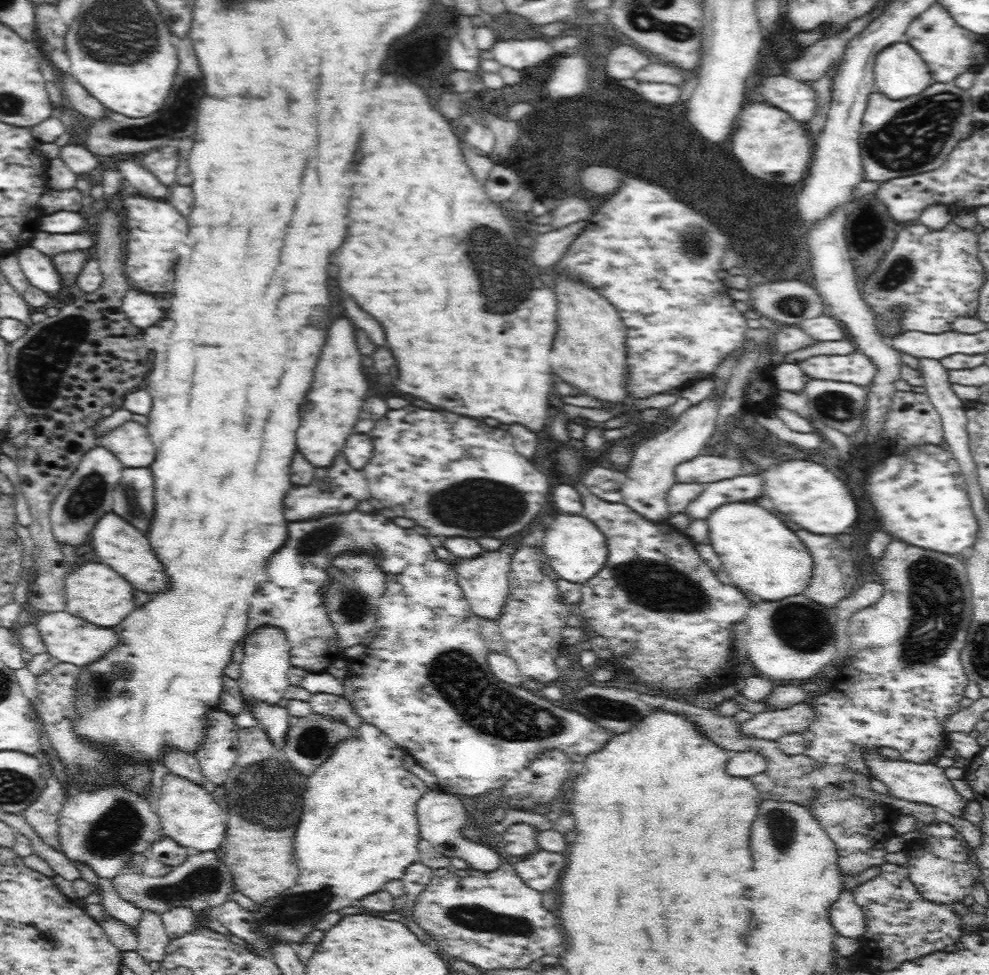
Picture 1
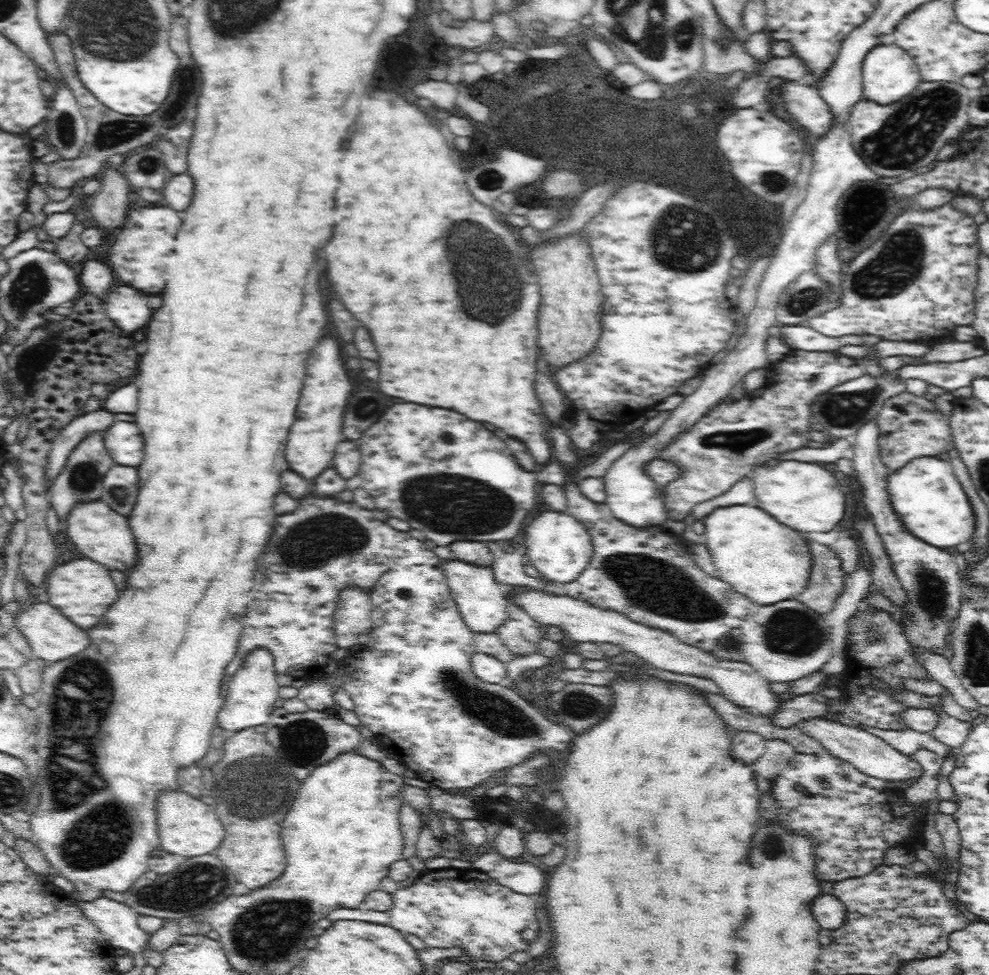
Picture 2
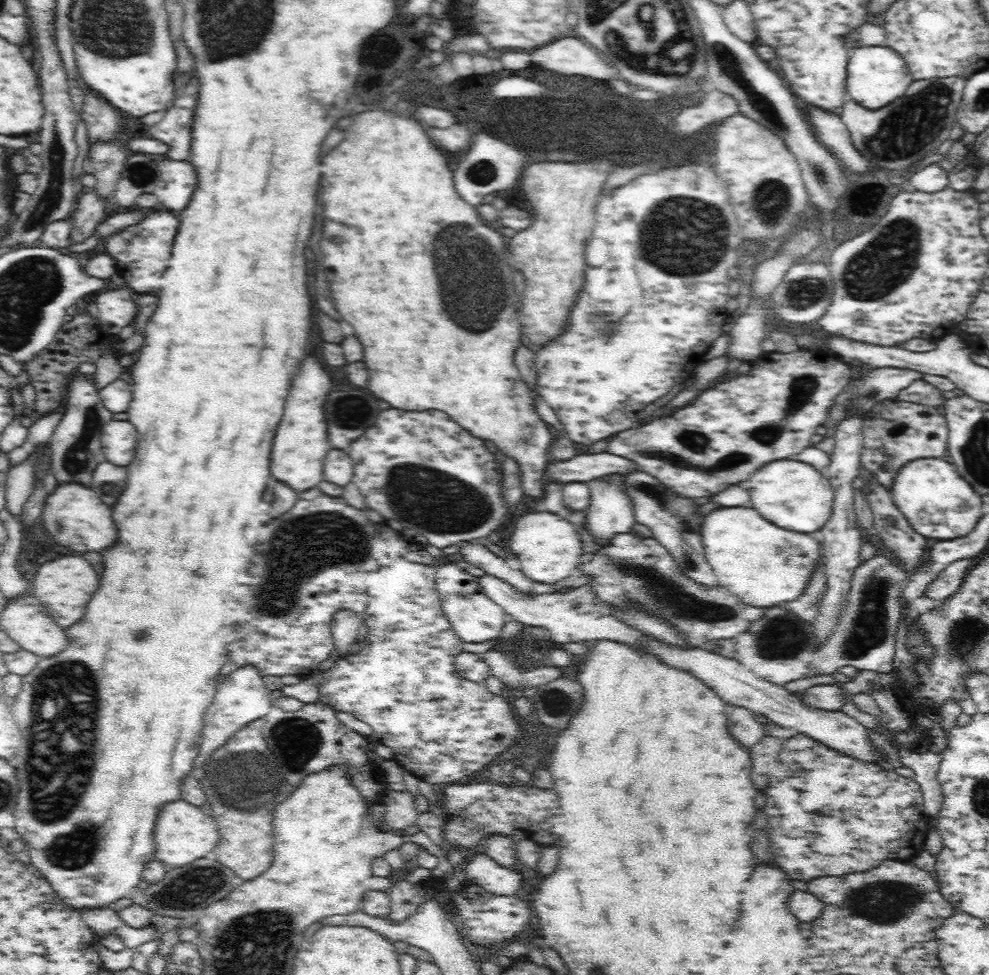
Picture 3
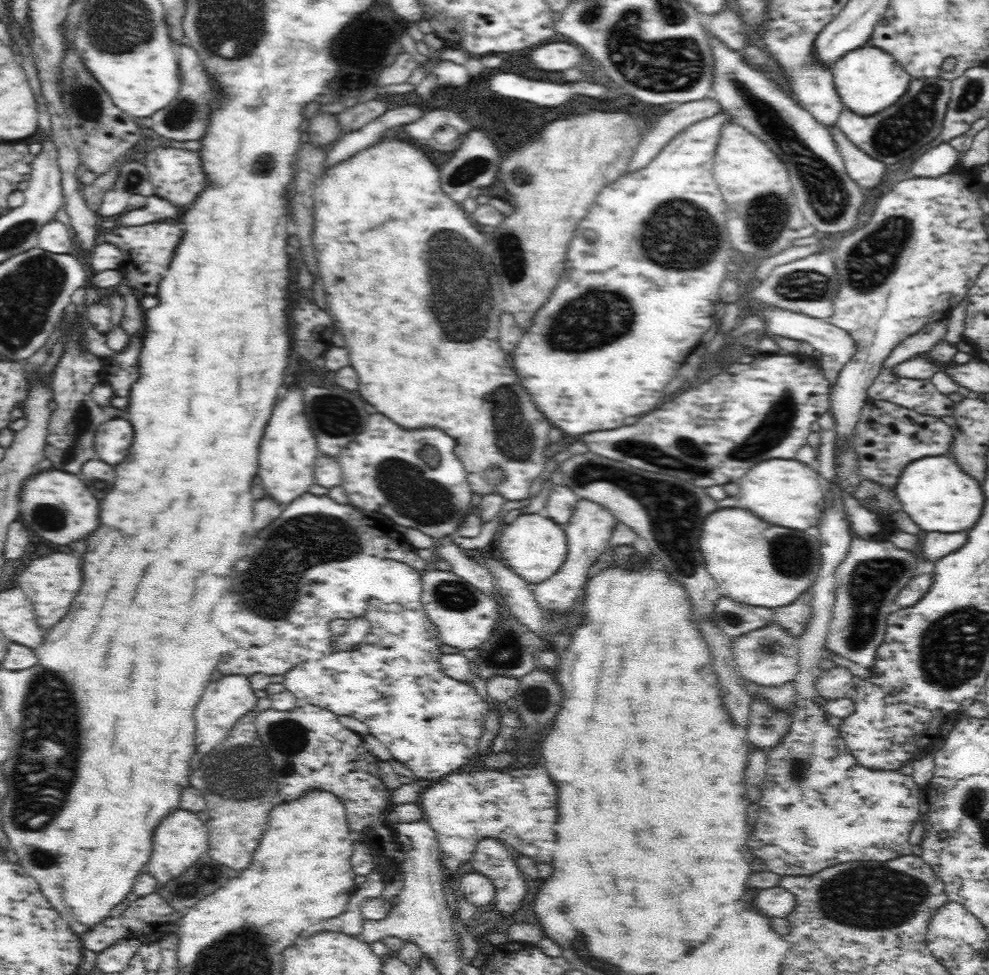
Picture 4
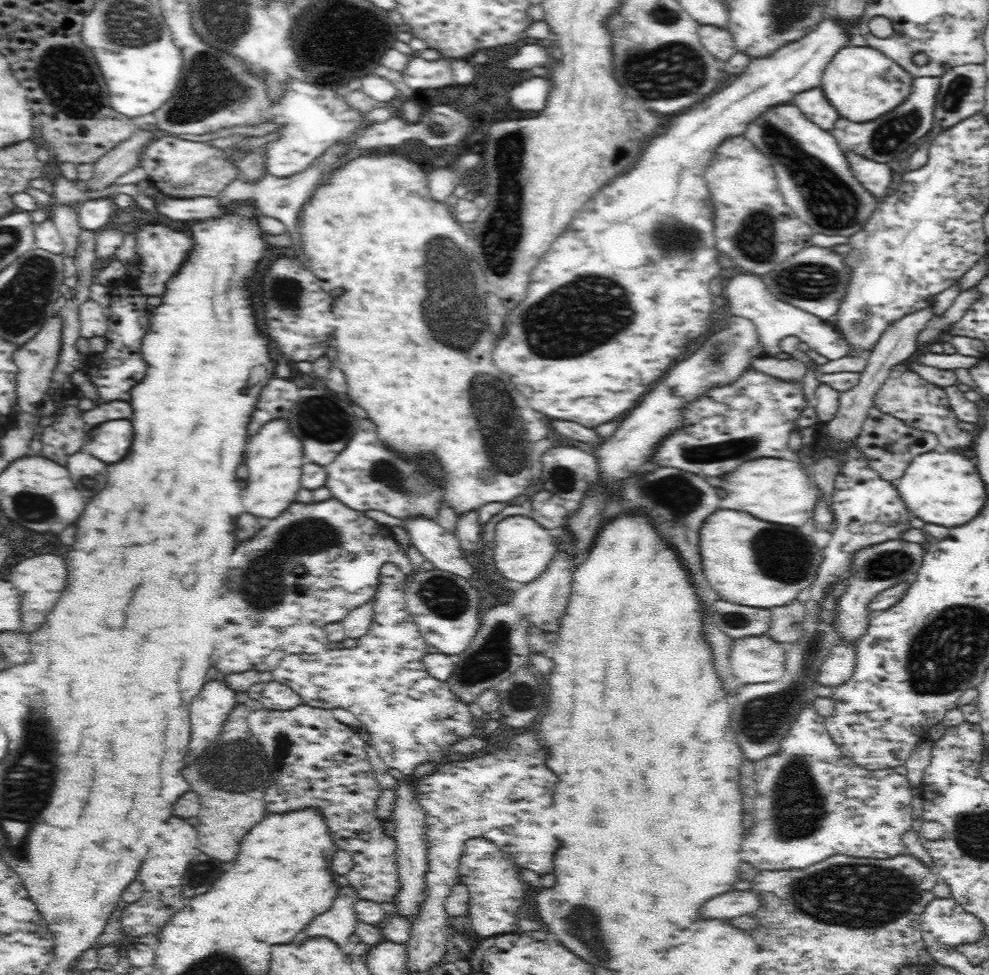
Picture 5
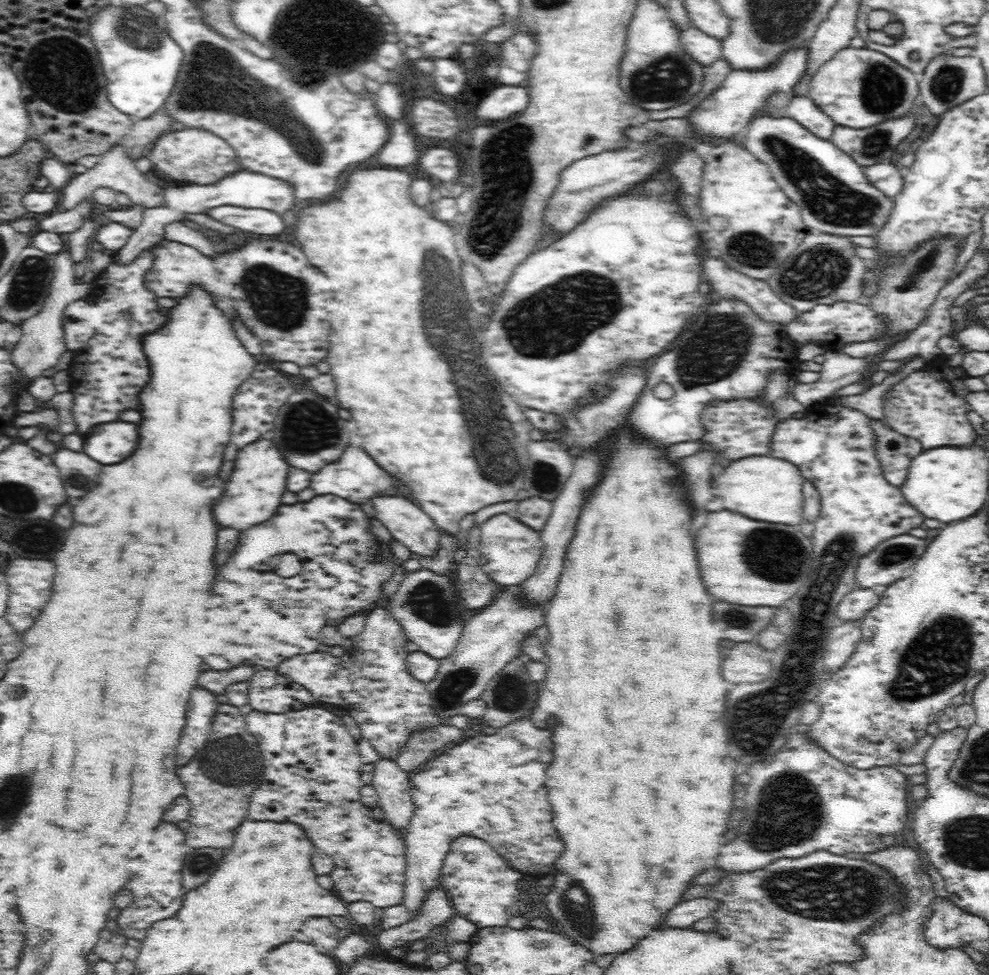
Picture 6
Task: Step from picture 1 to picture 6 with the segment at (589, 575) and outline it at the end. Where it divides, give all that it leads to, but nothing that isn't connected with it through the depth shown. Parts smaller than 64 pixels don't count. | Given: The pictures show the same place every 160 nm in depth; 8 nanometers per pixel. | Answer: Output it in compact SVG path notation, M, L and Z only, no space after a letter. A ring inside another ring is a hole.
M505 513L488 518L479 526L481 536L478 566L486 572L490 580L500 586L506 586L507 589L522 584L536 573L538 560L540 560L542 548L544 548L540 536L538 536L539 531L520 524L518 520L506 516Z

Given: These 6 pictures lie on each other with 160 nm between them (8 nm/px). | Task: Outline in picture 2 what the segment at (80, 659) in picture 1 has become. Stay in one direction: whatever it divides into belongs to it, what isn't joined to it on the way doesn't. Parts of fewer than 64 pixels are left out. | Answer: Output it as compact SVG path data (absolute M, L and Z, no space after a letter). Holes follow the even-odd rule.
M46 603L25 606L23 612L15 616L15 626L29 642L34 656L49 664L77 655L90 645L87 629L79 627L74 621L64 617L60 610Z

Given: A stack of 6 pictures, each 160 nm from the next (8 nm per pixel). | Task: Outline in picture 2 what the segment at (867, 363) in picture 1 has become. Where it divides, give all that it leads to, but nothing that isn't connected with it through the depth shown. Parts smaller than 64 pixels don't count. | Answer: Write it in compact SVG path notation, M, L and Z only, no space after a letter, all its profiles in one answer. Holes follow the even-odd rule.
M792 350L786 360L776 364L774 380L770 380L764 396L717 403L686 434L678 435L657 451L657 457L673 462L678 468L678 477L666 485L664 499L668 518L684 522L694 506L730 490L750 468L754 470L782 452L804 448L810 440L812 402L820 393L864 374L858 360L842 353ZM762 430L770 434L762 434Z

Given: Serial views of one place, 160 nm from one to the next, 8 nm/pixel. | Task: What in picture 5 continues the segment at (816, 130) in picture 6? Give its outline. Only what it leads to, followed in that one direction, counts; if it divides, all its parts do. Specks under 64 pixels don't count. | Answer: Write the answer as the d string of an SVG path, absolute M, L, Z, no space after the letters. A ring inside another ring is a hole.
M820 88L808 90L799 96L795 96L794 100L792 100L792 105L798 106L798 110L802 114L806 114L804 118L808 118L810 122L814 122L822 130L834 128L834 122L839 120L836 109L825 101Z

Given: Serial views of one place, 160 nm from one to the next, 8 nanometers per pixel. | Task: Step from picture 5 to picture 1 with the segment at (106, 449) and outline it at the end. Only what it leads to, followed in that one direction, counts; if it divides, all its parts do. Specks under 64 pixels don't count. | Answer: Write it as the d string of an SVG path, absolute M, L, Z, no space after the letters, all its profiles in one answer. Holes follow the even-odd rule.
M136 421L113 428L105 435L104 443L125 468L148 466L156 456L148 429Z

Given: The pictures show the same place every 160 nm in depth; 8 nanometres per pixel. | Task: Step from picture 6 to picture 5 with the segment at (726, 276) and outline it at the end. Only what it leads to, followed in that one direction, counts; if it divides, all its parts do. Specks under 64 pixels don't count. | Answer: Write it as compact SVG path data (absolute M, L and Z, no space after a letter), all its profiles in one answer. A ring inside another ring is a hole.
M734 274L724 282L724 297L728 300L728 312L733 315L743 316L750 319L758 330L759 342L764 346L767 356L781 356L779 342L787 336L797 336L802 343L810 347L809 350L822 354L828 360L837 360L850 354L850 345L847 340L832 323L832 320L825 321L809 312L778 298L774 298L768 290L768 286L752 274Z

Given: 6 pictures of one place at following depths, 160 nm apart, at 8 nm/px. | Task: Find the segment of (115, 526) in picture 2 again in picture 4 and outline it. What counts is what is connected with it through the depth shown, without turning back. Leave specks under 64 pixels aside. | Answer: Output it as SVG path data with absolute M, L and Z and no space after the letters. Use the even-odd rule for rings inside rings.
M54 467L29 474L19 490L19 520L54 544L68 544L84 538L98 526L98 502L82 482L79 475Z

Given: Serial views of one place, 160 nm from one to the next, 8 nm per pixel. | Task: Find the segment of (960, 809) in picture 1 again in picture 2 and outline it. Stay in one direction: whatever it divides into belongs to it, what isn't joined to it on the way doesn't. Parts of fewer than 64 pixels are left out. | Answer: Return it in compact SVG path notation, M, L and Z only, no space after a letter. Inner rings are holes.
M822 717L804 719L798 723L797 727L812 737L814 741L821 742L833 756L849 762L861 773L868 774L869 777L884 779L886 782L905 782L910 787L913 783L917 783L924 772L922 765L912 759L910 755L902 754L882 738L878 738L860 727L851 727L838 720Z

